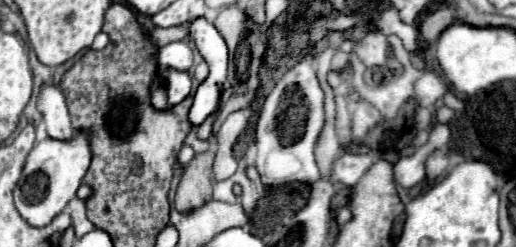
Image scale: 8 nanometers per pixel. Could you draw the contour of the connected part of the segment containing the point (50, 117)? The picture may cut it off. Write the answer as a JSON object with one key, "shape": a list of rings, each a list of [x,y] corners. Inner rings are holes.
{"shape":[[[54,82],[42,84],[36,108],[44,118],[46,132],[50,138],[66,140],[66,138],[70,138],[70,134],[74,134],[74,128],[72,128],[70,116],[68,116],[68,108],[66,108],[66,100],[64,100],[64,94],[58,84],[54,84]]]}

